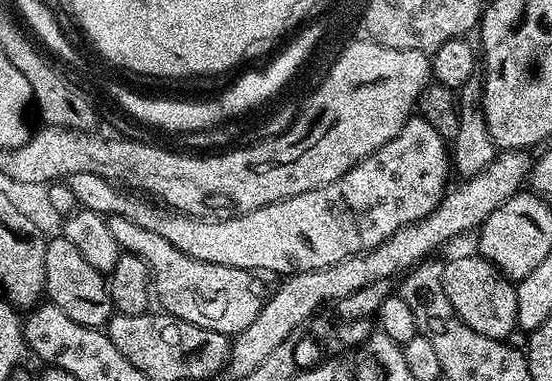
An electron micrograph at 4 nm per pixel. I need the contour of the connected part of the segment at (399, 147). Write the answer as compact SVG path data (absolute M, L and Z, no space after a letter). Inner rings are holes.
M412 117L403 126L401 133L393 137L393 141L381 145L381 149L377 149L353 169L349 169L349 173L342 175L336 183L330 183L321 189L313 189L309 193L301 193L297 197L270 203L261 209L232 219L200 219L193 215L184 215L182 211L172 211L142 194L128 193L120 189L111 180L102 179L97 173L72 171L69 182L73 189L73 197L77 197L80 208L96 211L104 217L129 217L129 221L137 221L141 229L161 233L161 237L165 237L169 245L177 245L181 253L197 261L233 265L237 269L245 269L252 273L276 271L279 277L286 277L296 275L299 271L316 271L345 261L350 255L359 255L362 251L379 247L405 225L421 221L442 203L449 187L447 174L450 176L452 171L449 147L443 136L437 133L437 129L433 129L433 125L429 125L429 121L422 117Z

